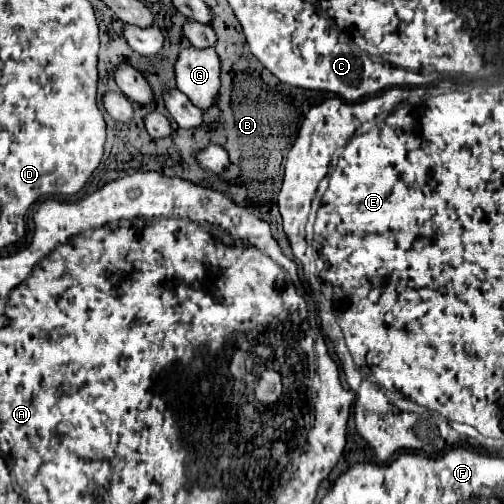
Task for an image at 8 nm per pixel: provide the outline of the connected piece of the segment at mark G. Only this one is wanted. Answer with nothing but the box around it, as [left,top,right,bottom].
[175,48,221,110]

